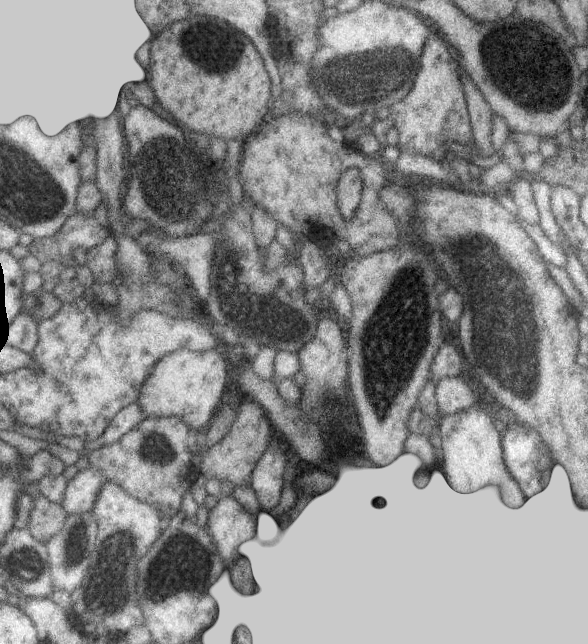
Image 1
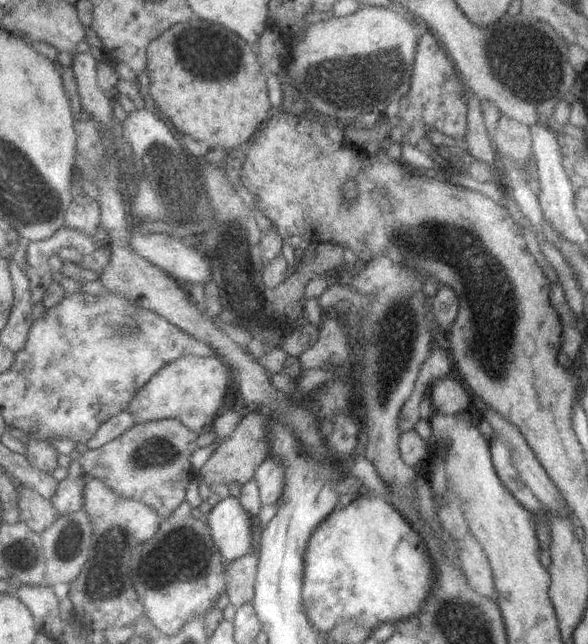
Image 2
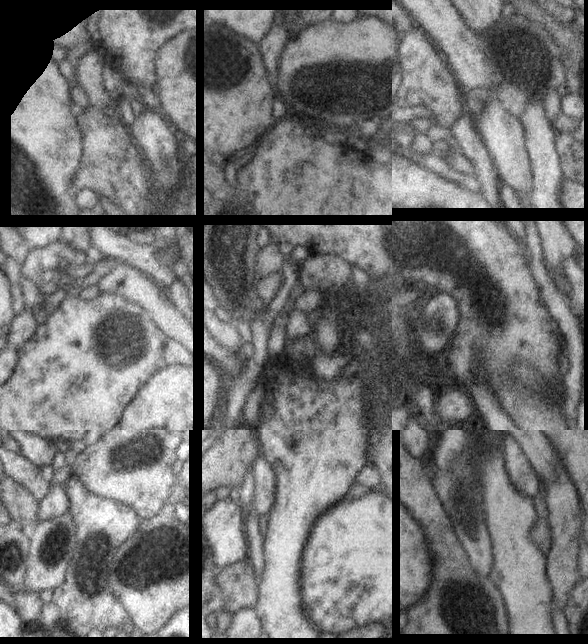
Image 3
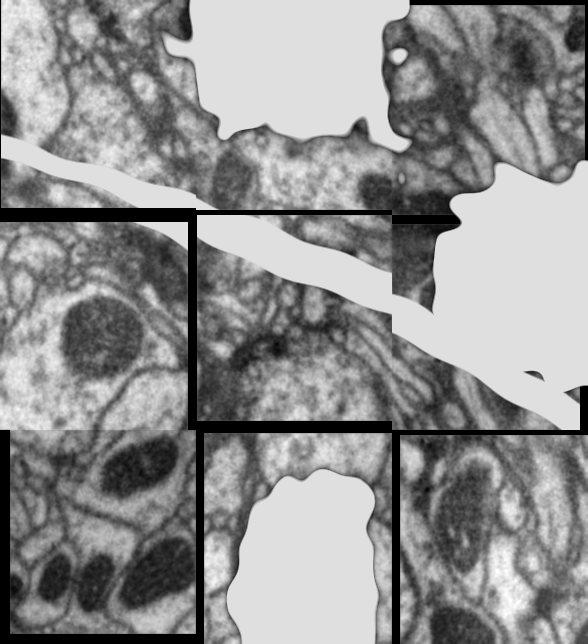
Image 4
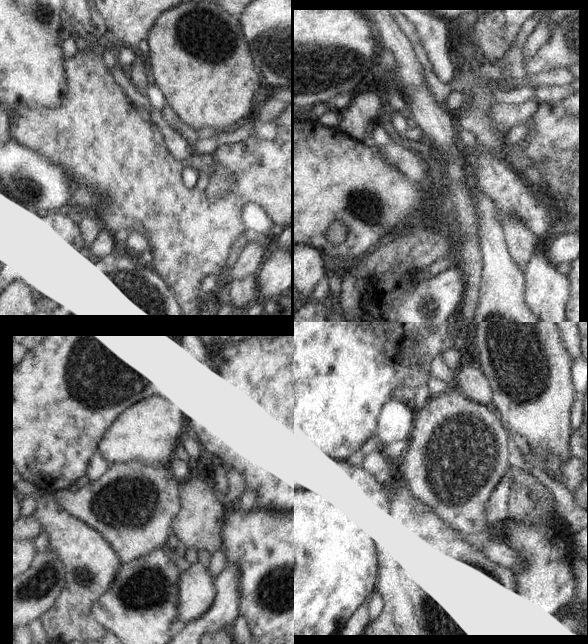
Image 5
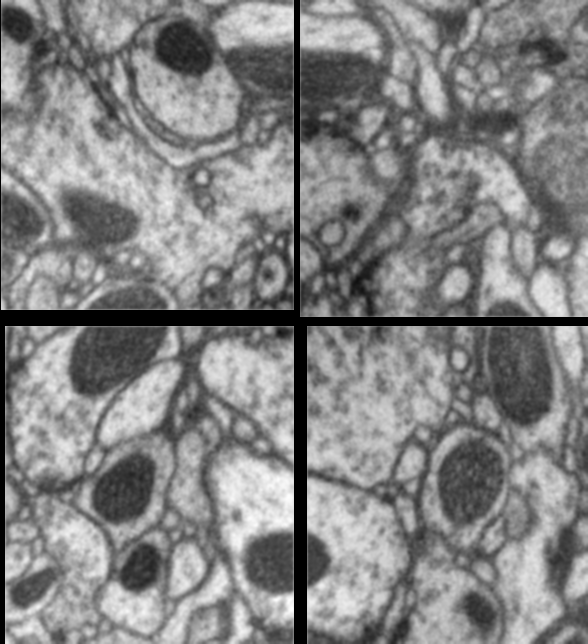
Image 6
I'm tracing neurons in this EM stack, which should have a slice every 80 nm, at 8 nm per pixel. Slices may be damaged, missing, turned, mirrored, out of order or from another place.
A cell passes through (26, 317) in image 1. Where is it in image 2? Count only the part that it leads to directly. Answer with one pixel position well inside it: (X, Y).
(14, 336)

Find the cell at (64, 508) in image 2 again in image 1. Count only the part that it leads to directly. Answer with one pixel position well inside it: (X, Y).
(80, 493)

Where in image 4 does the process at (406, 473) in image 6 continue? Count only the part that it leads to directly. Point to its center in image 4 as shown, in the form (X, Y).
(413, 461)

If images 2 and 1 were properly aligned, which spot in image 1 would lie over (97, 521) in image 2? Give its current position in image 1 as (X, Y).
(96, 528)

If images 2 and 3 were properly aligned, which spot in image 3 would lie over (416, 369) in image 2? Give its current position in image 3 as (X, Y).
(412, 377)

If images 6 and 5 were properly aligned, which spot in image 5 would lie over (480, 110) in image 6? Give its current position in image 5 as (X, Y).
(469, 114)

